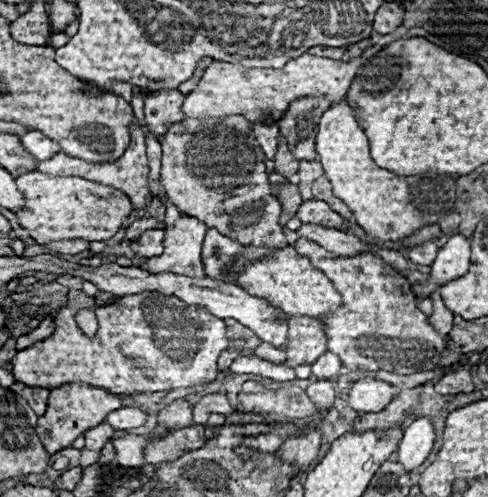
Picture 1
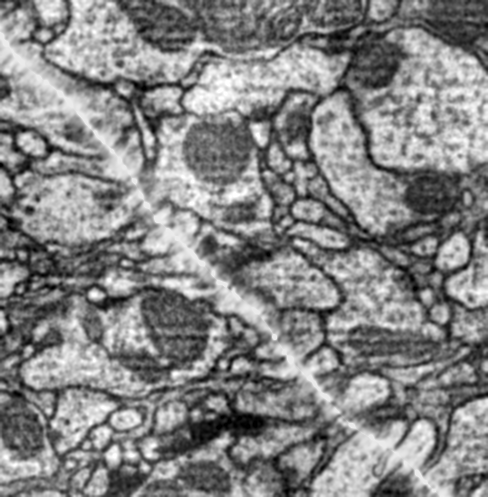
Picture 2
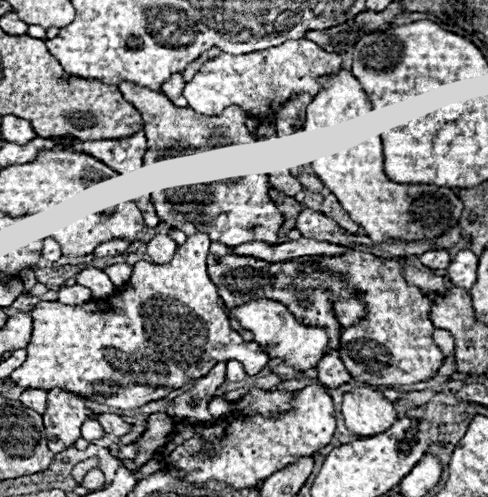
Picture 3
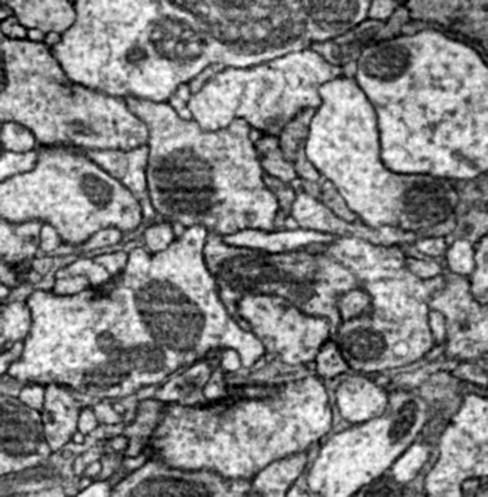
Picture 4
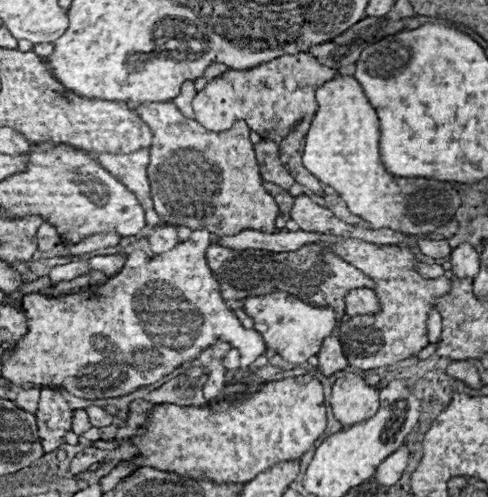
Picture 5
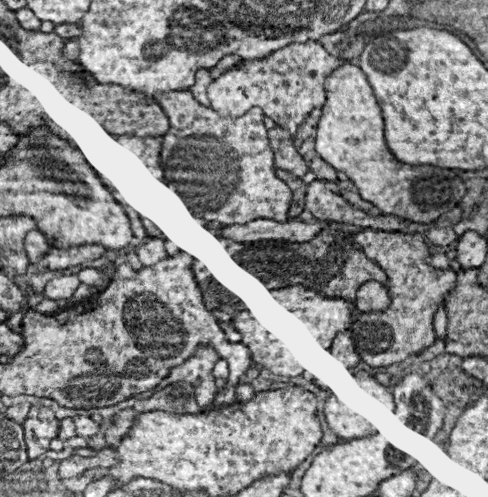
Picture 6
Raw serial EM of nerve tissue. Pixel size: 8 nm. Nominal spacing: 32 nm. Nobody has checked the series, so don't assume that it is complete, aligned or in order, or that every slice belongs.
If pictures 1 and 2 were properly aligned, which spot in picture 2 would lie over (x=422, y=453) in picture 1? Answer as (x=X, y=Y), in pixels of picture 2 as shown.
(x=427, y=451)

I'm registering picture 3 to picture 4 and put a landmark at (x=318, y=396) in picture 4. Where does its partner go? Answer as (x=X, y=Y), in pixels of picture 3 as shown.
(x=321, y=405)

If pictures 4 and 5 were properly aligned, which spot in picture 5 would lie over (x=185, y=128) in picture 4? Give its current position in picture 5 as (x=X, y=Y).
(x=188, y=128)

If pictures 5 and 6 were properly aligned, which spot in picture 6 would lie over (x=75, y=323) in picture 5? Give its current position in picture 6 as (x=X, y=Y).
(x=71, y=340)

